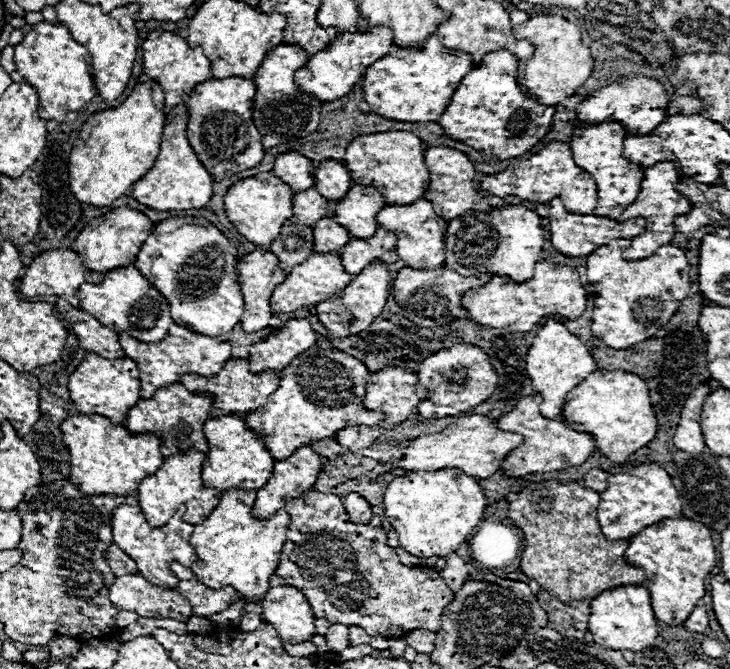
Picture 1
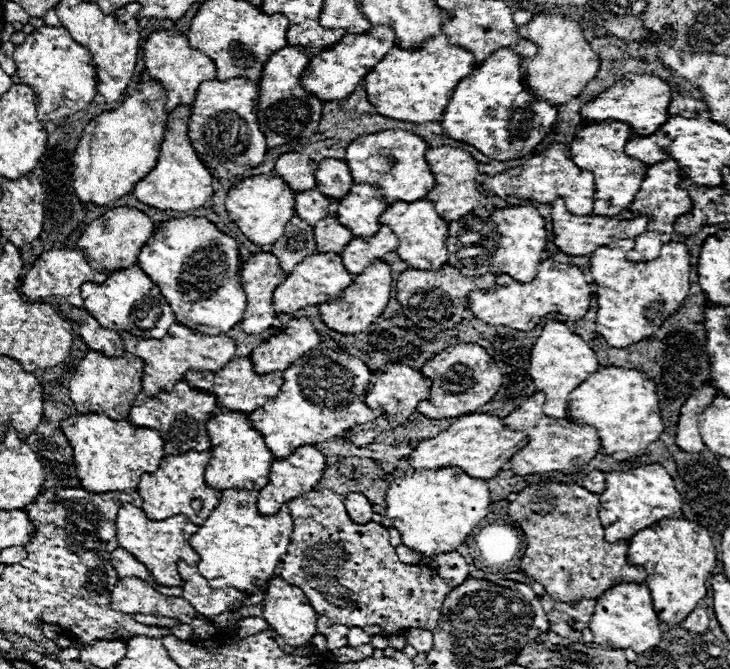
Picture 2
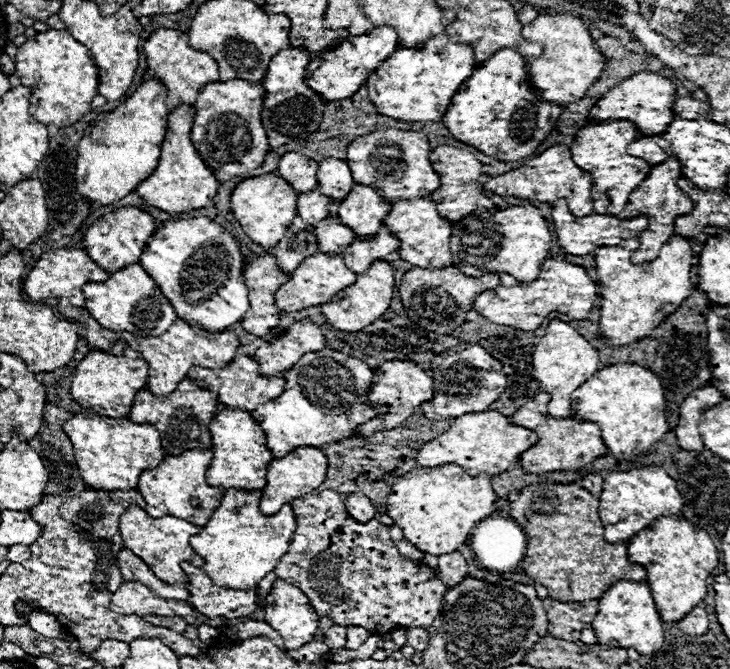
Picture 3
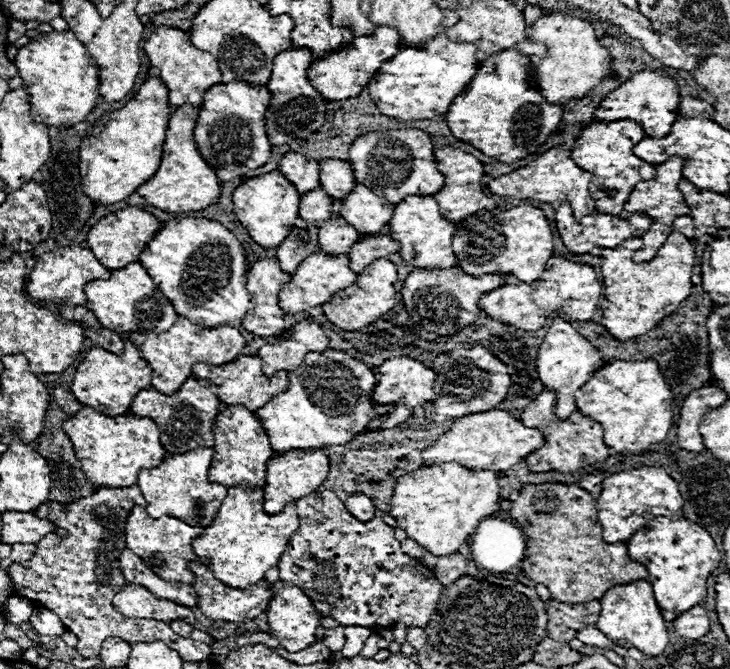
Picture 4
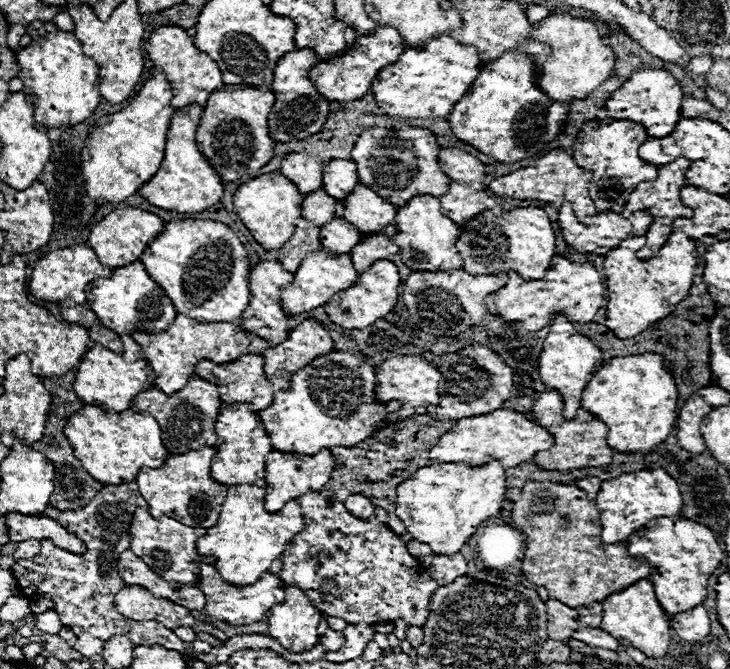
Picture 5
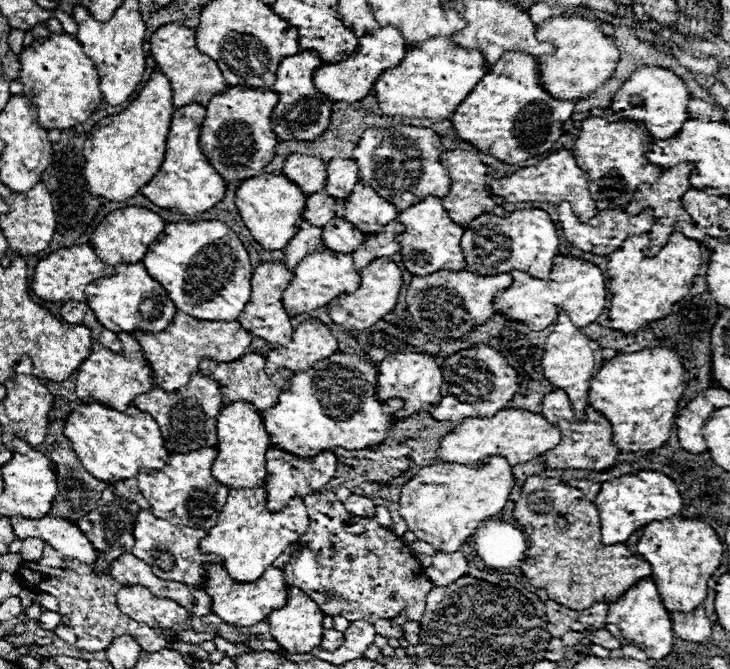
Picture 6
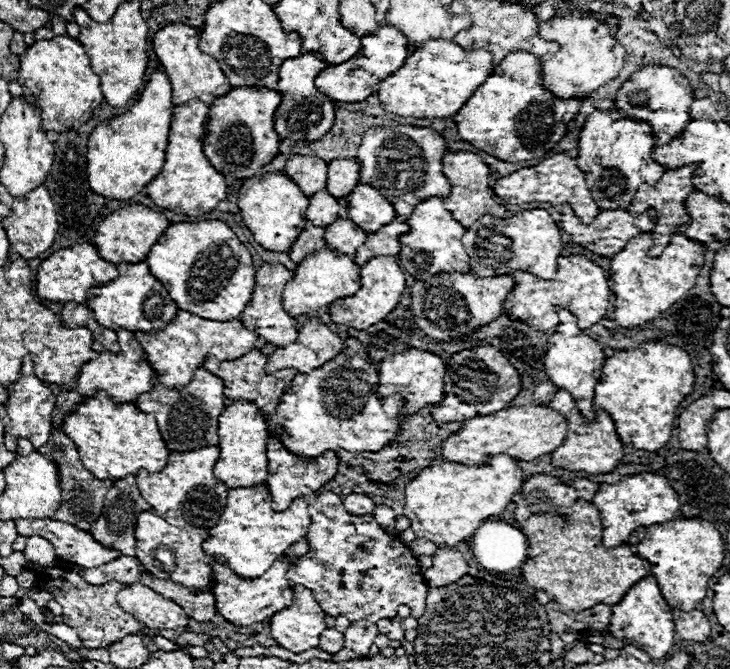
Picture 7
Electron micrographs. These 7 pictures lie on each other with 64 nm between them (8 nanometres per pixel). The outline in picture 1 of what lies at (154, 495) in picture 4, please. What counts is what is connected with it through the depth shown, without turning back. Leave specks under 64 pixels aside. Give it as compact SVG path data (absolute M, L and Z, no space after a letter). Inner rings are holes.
M184 452L180 456L170 456L168 460L164 460L164 464L160 466L160 470L154 476L146 476L140 482L138 488L138 504L148 520L148 524L152 524L154 528L164 526L178 510L184 510L182 518L188 524L200 524L220 502L222 492L218 492L216 488L206 488L202 484L200 472L202 472L202 464L206 460L204 452Z

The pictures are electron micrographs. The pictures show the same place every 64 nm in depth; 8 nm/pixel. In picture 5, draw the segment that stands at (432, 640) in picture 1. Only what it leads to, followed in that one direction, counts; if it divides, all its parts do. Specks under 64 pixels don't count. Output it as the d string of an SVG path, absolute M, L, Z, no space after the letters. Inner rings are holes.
M408 626L406 630L406 640L412 644L412 648L418 648L422 642L424 642L424 630L422 628L416 628L416 626Z

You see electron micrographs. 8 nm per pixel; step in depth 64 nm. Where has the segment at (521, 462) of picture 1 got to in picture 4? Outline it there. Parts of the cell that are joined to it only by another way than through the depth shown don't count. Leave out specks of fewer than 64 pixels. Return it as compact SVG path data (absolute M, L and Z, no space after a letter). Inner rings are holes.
M542 390L520 414L520 420L524 424L536 424L536 428L540 428L544 434L544 446L530 452L526 458L526 464L532 472L574 472L588 464L602 462L610 456L610 448L604 444L604 430L598 422L582 416L580 412L574 412L568 420L556 420L552 408L554 392Z

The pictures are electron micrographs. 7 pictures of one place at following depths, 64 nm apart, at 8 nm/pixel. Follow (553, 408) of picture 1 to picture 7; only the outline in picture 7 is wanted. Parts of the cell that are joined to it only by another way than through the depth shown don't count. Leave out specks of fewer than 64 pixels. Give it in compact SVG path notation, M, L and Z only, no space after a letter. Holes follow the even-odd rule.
M559 310L558 316L560 324L556 326L554 334L548 340L548 348L544 354L544 368L546 368L546 374L552 380L552 384L568 390L572 394L580 414L590 420L590 418L594 418L594 412L596 412L596 408L592 404L594 384L600 378L600 370L604 366L606 356L604 356L602 346L596 340L582 334L582 330L576 326L577 322L574 322L575 316L573 314L567 310Z

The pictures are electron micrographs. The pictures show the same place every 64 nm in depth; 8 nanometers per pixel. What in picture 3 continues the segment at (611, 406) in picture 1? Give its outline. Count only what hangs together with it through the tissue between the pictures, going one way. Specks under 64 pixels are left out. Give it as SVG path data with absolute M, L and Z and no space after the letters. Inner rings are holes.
M636 364L604 366L572 392L572 416L598 424L608 452L618 460L640 456L668 432L664 406L664 390L658 376Z

